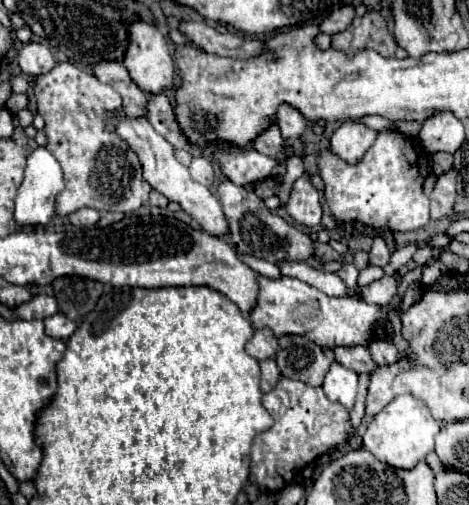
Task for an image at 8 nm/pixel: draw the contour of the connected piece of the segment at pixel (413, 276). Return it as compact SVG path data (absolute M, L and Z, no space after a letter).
M425 266L416 267L414 268L414 270L408 271L405 274L405 276L401 281L401 284L397 288L397 294L401 297L401 299L403 298L410 284L414 282L420 282L424 269L425 269Z

